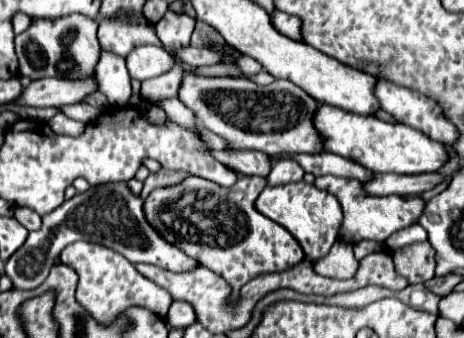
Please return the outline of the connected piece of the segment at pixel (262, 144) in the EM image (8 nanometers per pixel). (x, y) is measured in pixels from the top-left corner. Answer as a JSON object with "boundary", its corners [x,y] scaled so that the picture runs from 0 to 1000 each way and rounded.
{"boundary":[[[399,219],[386,296],[416,325],[420,349],[442,367],[442,379],[481,402],[494,420],[494,438],[563,444],[580,462],[700,450],[696,402],[675,373],[675,343],[692,308],[623,237],[593,237],[580,254],[558,254],[528,231]]]}

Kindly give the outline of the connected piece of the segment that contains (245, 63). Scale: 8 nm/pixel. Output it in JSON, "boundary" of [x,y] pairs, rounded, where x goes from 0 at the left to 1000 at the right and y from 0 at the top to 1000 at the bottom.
{"boundary":[[[528,160],[511,178],[511,195],[515,195],[528,219],[554,219],[554,213],[567,201],[554,178],[545,178],[541,166],[528,166]]]}

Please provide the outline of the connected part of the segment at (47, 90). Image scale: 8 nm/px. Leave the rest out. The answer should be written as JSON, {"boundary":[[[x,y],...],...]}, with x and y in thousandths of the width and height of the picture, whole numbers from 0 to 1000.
{"boundary":[[[188,225],[179,237],[140,237],[140,231],[88,231],[71,237],[45,296],[37,308],[58,314],[140,314],[140,308],[170,308],[196,272],[209,266],[205,225]]]}

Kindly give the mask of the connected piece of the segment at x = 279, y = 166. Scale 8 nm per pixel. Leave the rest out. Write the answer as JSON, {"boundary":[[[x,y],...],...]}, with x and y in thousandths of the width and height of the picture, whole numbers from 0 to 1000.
{"boundary":[[[601,467],[588,479],[588,503],[575,521],[580,550],[619,544],[619,538],[644,538],[653,533],[653,497],[631,467]]]}

